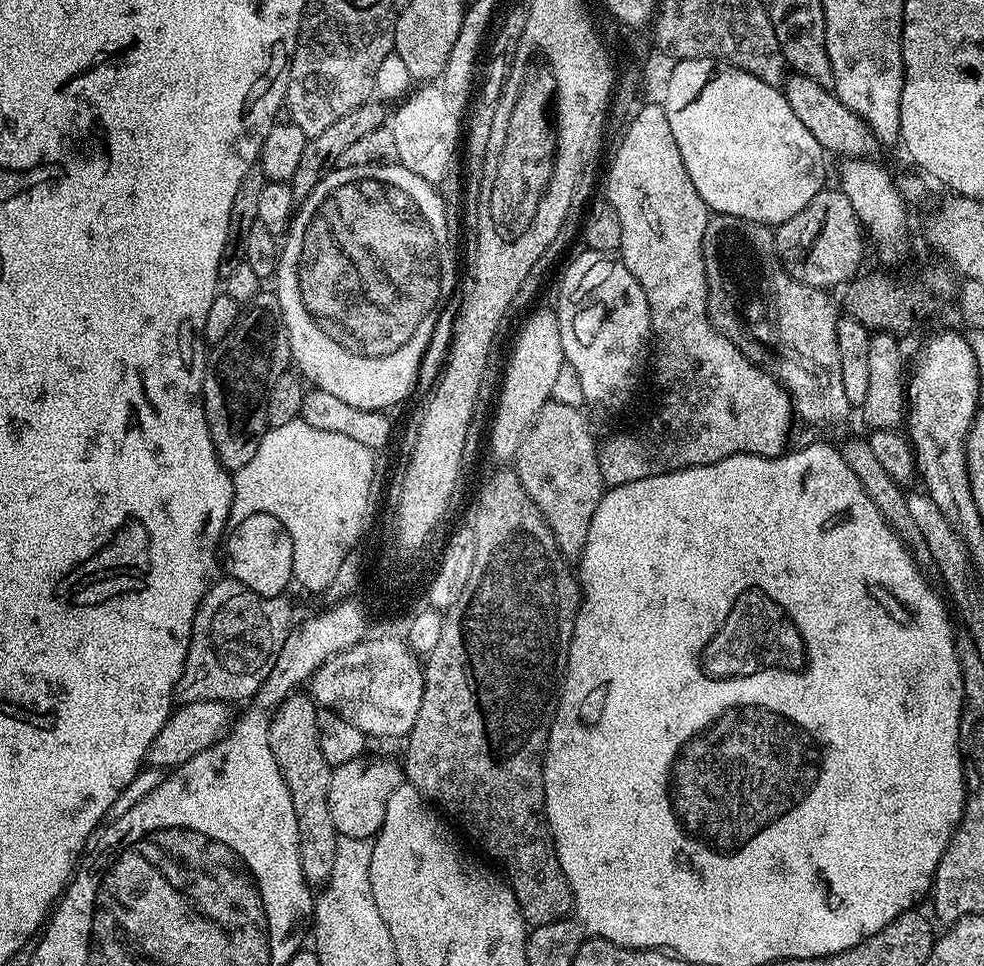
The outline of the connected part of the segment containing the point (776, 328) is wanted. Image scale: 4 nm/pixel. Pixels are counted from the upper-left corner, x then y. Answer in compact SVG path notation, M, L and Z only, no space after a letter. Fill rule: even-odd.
M730 214L709 215L702 250L708 279L708 321L722 335L734 341L751 364L764 369L787 390L799 419L801 416L806 423L817 424L820 428L842 423L848 416L850 405L846 389L842 387L837 301L835 304L825 289L806 286L788 275L776 253L773 229L767 224L734 218Z

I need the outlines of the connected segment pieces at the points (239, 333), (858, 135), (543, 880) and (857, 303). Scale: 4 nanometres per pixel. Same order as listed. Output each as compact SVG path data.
M261 290L254 299L243 305L238 322L234 322L234 330L230 330L230 334L226 334L226 338L222 338L222 342L211 349L204 369L204 413L223 468L235 470L246 466L246 462L254 458L258 442L262 442L264 433L269 429L268 406L272 387L283 372L289 371L291 358L282 306L275 291Z
M792 74L784 80L782 91L786 102L790 102L790 110L794 110L794 115L802 121L802 126L806 126L806 130L818 138L818 146L822 146L825 153L832 155L833 152L839 158L872 158L877 155L878 141L866 122L862 122L854 110L842 106L831 88L823 88L811 78Z
M515 470L498 473L488 492L481 494L476 524L471 525L471 530L476 539L474 570L470 570L470 579L466 581L462 594L458 594L452 607L443 613L442 634L439 635L434 650L423 661L422 706L418 710L418 718L412 731L406 737L408 753L402 759L402 772L407 783L414 785L425 800L439 806L445 813L448 811L504 867L503 875L512 888L525 921L532 926L553 924L565 919L573 911L574 905L570 882L566 882L566 874L562 874L562 866L558 862L558 854L552 841L552 831L548 829L548 819L544 816L544 751L548 745L550 726L556 719L556 701L560 698L560 685L564 682L564 671L568 665L568 642L572 639L576 612L582 599L580 581L574 575L573 569L572 572L568 569L569 561L560 553L552 527L546 522L530 494L524 492Z
M947 267L932 268L913 280L899 280L891 276L891 271L868 272L857 275L848 281L844 292L844 304L842 300L843 315L862 322L869 332L890 332L900 334L907 326L908 320L915 316L932 316L939 308L944 308L954 300L954 280Z

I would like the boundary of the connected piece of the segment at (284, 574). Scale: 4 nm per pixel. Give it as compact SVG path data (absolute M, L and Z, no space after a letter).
M257 515L243 519L229 531L225 550L227 573L231 579L242 582L262 597L283 595L286 586L293 581L293 542L285 524L276 515Z

